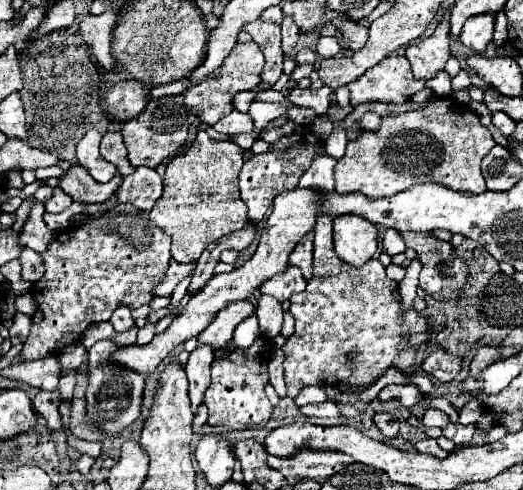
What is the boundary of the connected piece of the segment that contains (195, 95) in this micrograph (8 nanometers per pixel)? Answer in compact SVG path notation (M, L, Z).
M244 42L244 44L236 44L232 48L232 52L228 54L228 58L224 60L222 66L226 66L226 68L222 68L222 74L214 80L204 80L178 96L162 96L162 98L148 100L146 110L140 116L136 116L134 120L128 120L124 124L120 134L124 138L124 144L126 144L128 156L130 156L130 164L134 168L138 168L138 166L156 168L166 156L176 152L188 136L188 126L192 124L192 116L200 116L202 122L212 126L224 114L232 112L234 94L240 90L252 90L260 84L260 70L264 66L264 56L262 56L260 48L256 46L256 42Z

